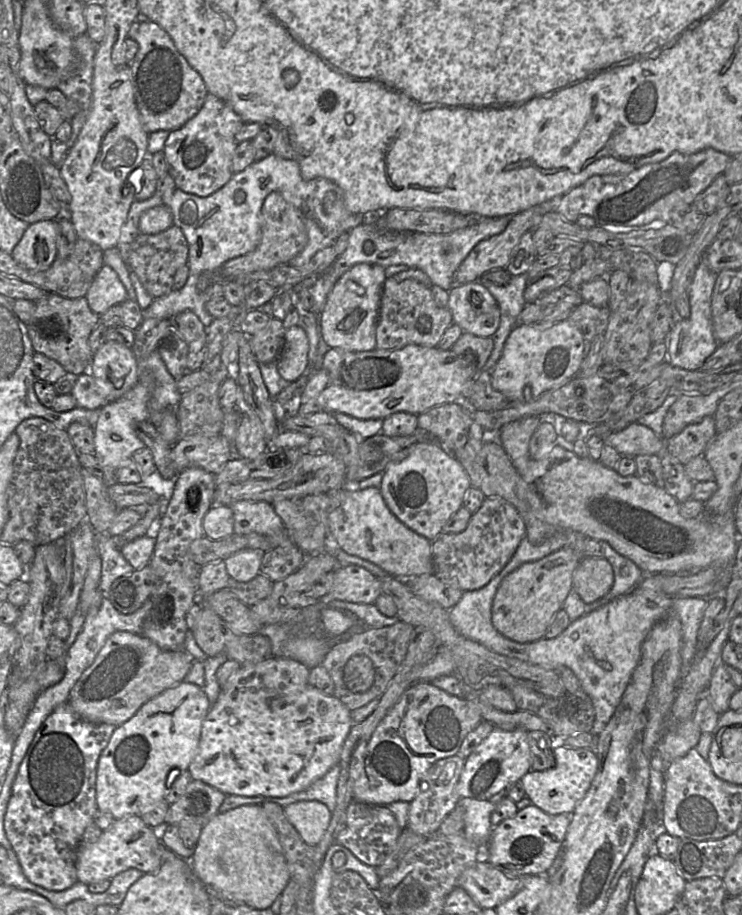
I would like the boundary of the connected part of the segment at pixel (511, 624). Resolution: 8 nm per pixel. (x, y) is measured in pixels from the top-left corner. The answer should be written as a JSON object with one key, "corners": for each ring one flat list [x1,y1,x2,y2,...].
{"corners":[[563,547,540,560,524,563,509,573,493,600,494,627,503,636,518,643,542,639,572,589,573,574,581,559,571,548]]}

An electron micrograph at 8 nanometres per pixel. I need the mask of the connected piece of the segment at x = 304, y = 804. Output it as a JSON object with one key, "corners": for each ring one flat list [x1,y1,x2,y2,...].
{"corners":[[305,800,284,807,284,813,308,845,317,845,326,833,332,813,322,802]]}

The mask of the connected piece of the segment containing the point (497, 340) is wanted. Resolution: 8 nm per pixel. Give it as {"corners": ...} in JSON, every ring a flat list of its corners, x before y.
{"corners":[[527,272,512,275,506,285,497,285,489,280,480,281,494,296,500,309,500,324,493,335,494,348,484,366,484,370,492,369,502,354,505,342,516,324,517,317,526,305,524,291,528,281]]}

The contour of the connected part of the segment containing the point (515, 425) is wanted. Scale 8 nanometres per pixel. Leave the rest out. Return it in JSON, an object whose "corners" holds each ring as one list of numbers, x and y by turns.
{"corners":[[555,413,540,414,512,421,499,430,499,442,521,476,531,459,529,444,538,426,543,422,560,425,565,420,567,418]]}

